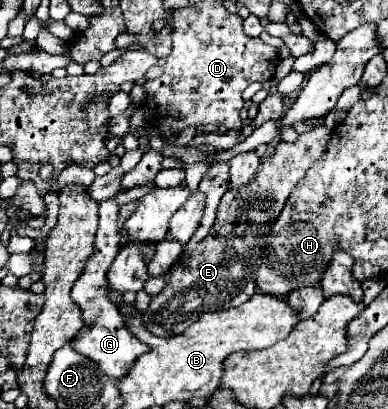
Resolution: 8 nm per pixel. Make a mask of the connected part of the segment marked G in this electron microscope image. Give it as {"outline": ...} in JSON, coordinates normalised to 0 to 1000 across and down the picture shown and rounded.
{"outline":[[[273,487],[258,496],[258,550],[253,550],[253,570],[247,570],[247,589],[242,589],[242,614],[232,623],[232,633],[222,638],[222,658],[216,667],[201,677],[201,687],[186,702],[186,731],[191,741],[206,751],[211,760],[211,780],[222,804],[211,804],[201,814],[201,824],[191,824],[180,834],[180,848],[191,848],[196,863],[242,878],[242,888],[253,888],[253,897],[284,917],[284,922],[314,922],[325,917],[325,907],[340,897],[340,888],[381,853],[381,844],[371,844],[366,834],[356,834],[345,819],[335,819],[335,809],[325,809],[325,790],[304,760],[299,746],[289,746],[273,726],[273,663],[284,658],[284,643],[294,638],[294,628],[309,614],[309,570],[304,570],[304,501],[294,496],[294,487]]]}

